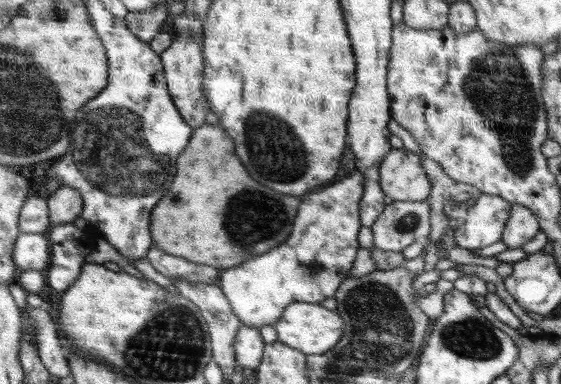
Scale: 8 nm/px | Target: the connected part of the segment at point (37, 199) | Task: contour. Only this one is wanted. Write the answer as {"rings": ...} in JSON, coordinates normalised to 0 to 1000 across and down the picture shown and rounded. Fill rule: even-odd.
{"rings":[[[77,497],[59,508],[43,536],[37,599],[48,609],[87,607],[94,594],[89,518]]]}

